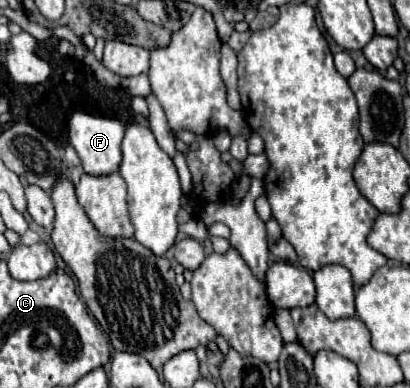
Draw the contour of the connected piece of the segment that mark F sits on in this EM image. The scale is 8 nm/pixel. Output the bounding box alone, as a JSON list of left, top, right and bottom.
[69,111,125,175]

